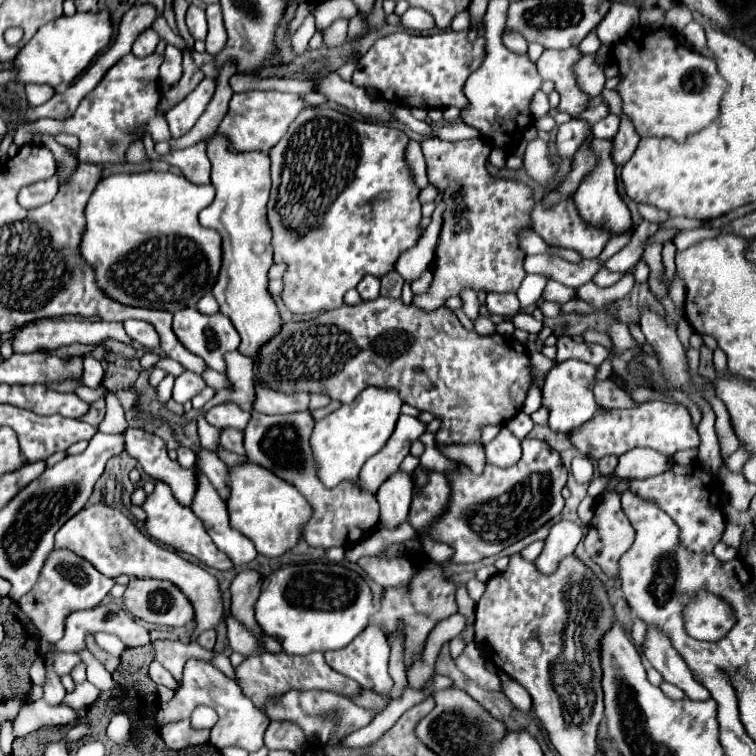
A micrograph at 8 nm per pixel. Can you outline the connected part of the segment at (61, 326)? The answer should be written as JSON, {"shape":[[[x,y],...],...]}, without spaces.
{"shape":[[[40,319],[34,323],[24,325],[22,329],[16,329],[12,333],[12,345],[14,351],[18,353],[34,353],[38,349],[48,349],[48,347],[60,347],[60,345],[72,345],[72,343],[98,343],[106,337],[112,337],[124,345],[130,345],[132,339],[124,331],[122,323],[112,323],[112,321],[102,321],[102,319],[76,319],[76,321],[52,321],[52,319]]]}

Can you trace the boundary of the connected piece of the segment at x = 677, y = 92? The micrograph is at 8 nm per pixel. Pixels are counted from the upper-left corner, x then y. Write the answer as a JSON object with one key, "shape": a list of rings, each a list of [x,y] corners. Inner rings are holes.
{"shape":[[[636,27],[612,45],[612,59],[618,65],[620,83],[616,85],[616,91],[622,97],[622,113],[632,121],[640,137],[672,137],[682,143],[688,135],[706,129],[720,115],[720,101],[726,93],[726,81],[718,73],[716,63],[686,47],[672,31],[662,27]]]}

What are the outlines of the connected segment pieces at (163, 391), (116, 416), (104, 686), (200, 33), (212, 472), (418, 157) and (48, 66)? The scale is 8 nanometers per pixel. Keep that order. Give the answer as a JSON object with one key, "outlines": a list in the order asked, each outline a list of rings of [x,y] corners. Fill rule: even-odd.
{"outlines":[[[[168,375],[168,377],[158,385],[158,399],[160,399],[160,403],[166,403],[166,401],[172,397],[172,383],[174,383],[174,377]]],[[[106,397],[106,405],[108,405],[108,411],[106,411],[106,417],[100,423],[100,429],[98,431],[112,433],[112,435],[124,433],[124,429],[128,427],[128,421],[124,417],[124,409],[120,407],[118,399],[116,397]]],[[[88,650],[81,651],[79,656],[86,664],[86,676],[90,683],[101,691],[108,691],[119,687],[118,683],[114,681],[112,674]]],[[[190,5],[186,11],[186,25],[188,25],[194,39],[204,39],[206,37],[206,13],[204,13],[204,9]]],[[[200,447],[196,451],[196,465],[198,469],[212,481],[212,485],[216,485],[218,493],[228,499],[228,485],[226,485],[226,471],[228,467],[218,459],[218,455],[210,449]]],[[[410,141],[408,149],[406,149],[406,159],[412,165],[414,177],[416,177],[416,185],[420,185],[420,189],[424,189],[428,185],[428,177],[426,177],[426,163],[424,163],[424,155],[420,149],[418,141]]],[[[106,9],[98,13],[74,13],[72,17],[62,15],[56,21],[50,21],[38,29],[38,33],[14,59],[14,69],[18,69],[16,83],[46,83],[50,87],[70,85],[92,63],[92,59],[110,45],[112,33],[112,19]]]]}

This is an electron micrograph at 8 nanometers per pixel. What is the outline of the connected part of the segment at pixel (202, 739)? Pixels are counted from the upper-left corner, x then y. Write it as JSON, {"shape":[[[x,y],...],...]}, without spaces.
{"shape":[[[190,719],[168,723],[160,729],[160,737],[170,749],[184,749],[188,745],[208,743],[210,731],[196,731],[190,727]]]}

